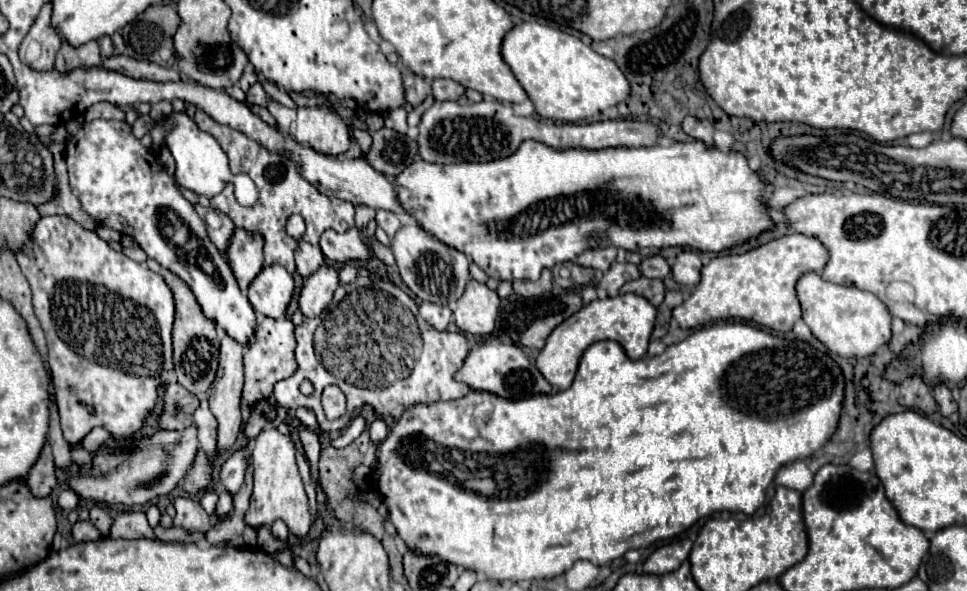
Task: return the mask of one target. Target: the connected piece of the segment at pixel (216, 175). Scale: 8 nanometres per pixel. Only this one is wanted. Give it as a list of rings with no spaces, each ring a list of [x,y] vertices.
[[[176,112],[174,122],[176,122],[176,128],[166,136],[166,146],[170,148],[176,160],[176,180],[182,188],[188,188],[196,192],[198,196],[210,200],[216,194],[220,194],[228,182],[232,182],[232,172],[228,168],[228,156],[220,148],[218,140],[212,134],[202,132],[188,114]]]

